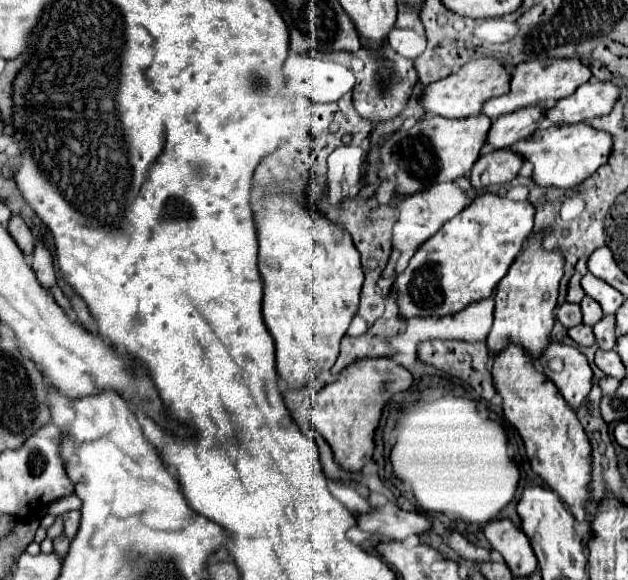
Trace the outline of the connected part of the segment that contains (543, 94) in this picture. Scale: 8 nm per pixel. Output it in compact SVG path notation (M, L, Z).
M544 57L544 59L534 59L530 63L520 63L512 71L510 93L490 99L484 105L482 113L486 113L488 117L496 119L496 117L500 117L504 113L512 113L512 111L516 111L520 107L526 107L526 105L532 105L532 103L540 103L540 101L546 101L546 105L554 105L562 97L572 95L576 91L576 87L580 87L582 83L586 83L590 77L592 77L590 75L590 67L586 67L580 59Z

